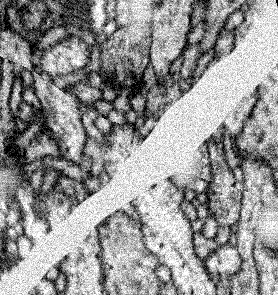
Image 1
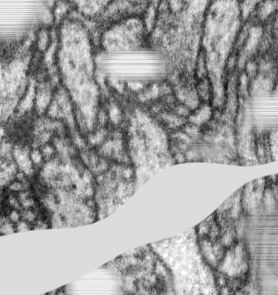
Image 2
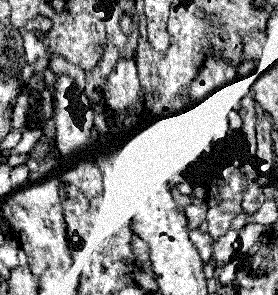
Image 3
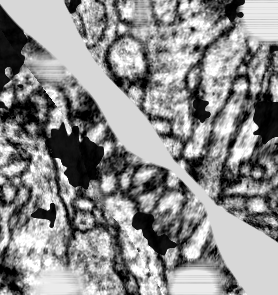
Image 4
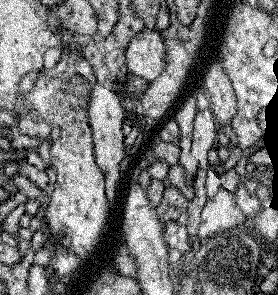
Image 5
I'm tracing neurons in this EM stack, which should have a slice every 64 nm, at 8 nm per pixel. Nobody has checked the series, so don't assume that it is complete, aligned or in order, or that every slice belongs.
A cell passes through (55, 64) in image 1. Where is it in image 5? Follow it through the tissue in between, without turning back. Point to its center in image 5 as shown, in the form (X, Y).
(146, 55)

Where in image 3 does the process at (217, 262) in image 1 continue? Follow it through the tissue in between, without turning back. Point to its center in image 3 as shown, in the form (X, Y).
(224, 250)

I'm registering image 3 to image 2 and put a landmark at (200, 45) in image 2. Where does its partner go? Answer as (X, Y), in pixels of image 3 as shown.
(190, 92)

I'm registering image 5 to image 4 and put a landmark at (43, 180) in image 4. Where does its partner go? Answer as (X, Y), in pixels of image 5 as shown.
(75, 153)

